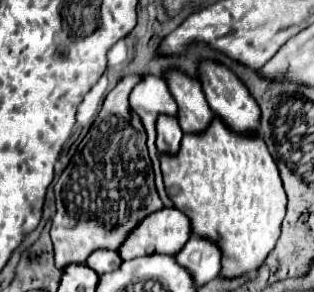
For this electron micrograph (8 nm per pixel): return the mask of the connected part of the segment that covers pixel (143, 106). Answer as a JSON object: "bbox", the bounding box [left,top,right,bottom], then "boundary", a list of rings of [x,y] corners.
{"bbox":[130,74,178,196],"boundary":[[[146,74],[144,80],[132,90],[130,106],[142,118],[142,124],[148,132],[148,150],[150,150],[150,158],[152,158],[154,172],[156,172],[156,186],[162,196],[164,186],[162,186],[162,174],[160,174],[160,160],[158,160],[158,150],[154,144],[156,142],[156,120],[160,114],[178,116],[178,104],[162,78]]]}

